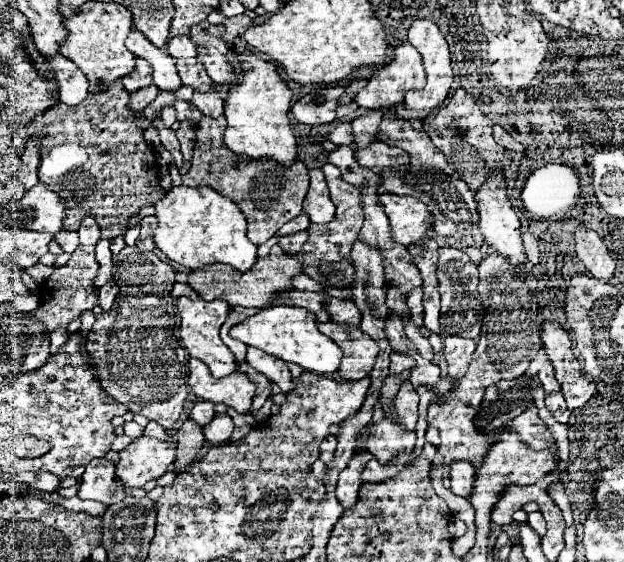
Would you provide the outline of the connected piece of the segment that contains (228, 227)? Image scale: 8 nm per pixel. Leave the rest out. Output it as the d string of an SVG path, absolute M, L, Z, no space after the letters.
M182 185L182 187L170 189L164 199L154 203L154 207L156 207L156 217L158 217L158 227L154 231L154 243L168 259L178 263L180 267L186 267L192 271L192 269L202 269L212 263L226 263L226 265L244 273L258 261L256 245L252 245L246 237L244 215L238 211L238 205L234 201L218 195L218 191L212 191L210 187Z

